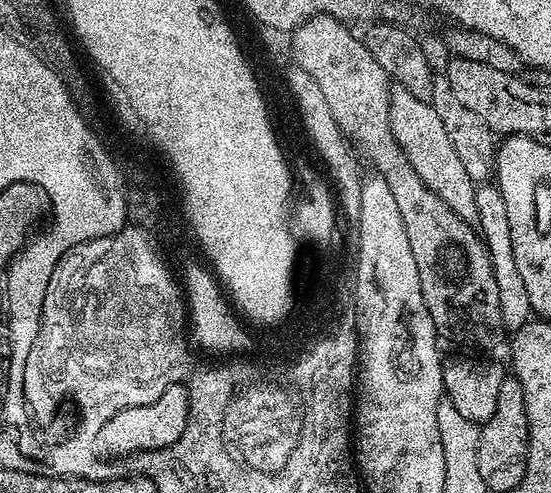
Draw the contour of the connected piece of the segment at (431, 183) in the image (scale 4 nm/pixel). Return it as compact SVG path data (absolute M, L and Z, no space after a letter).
M396 86L393 89L388 96L386 127L396 145L402 150L405 165L411 172L418 174L420 181L431 192L438 194L438 198L442 198L442 202L450 206L450 210L458 214L458 218L462 218L462 222L479 225L477 181L472 180L470 174L466 174L458 158L458 150L454 150L454 145L442 127L442 120L438 118L429 101L414 98L414 94L410 94L410 90L405 88Z

